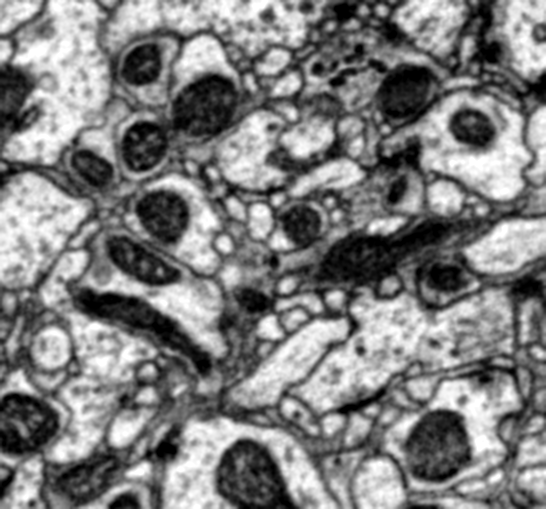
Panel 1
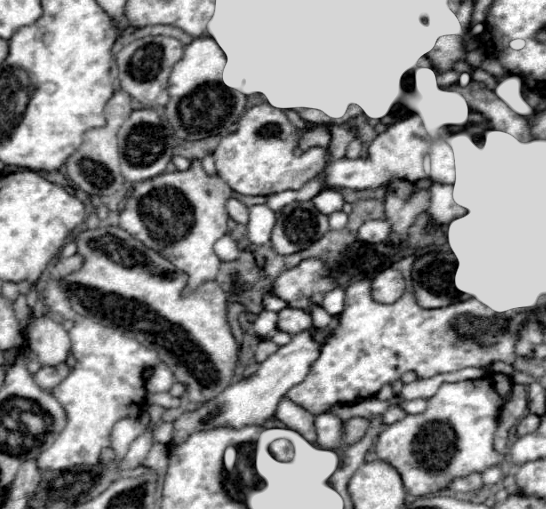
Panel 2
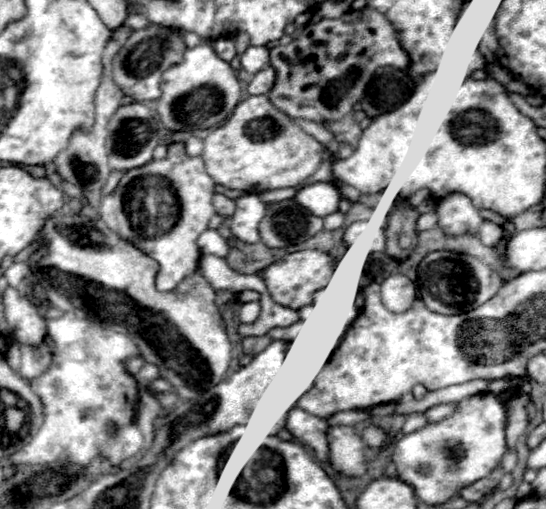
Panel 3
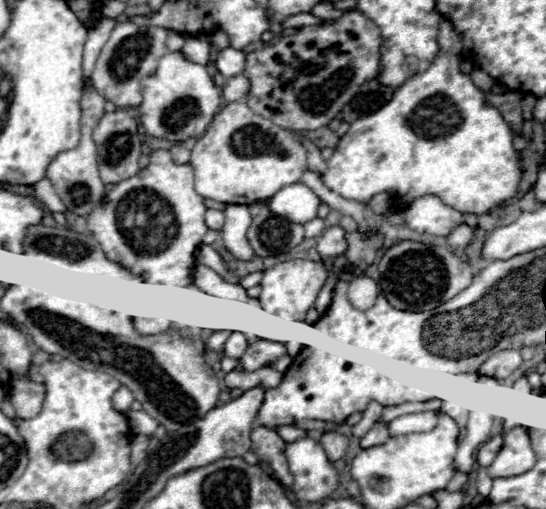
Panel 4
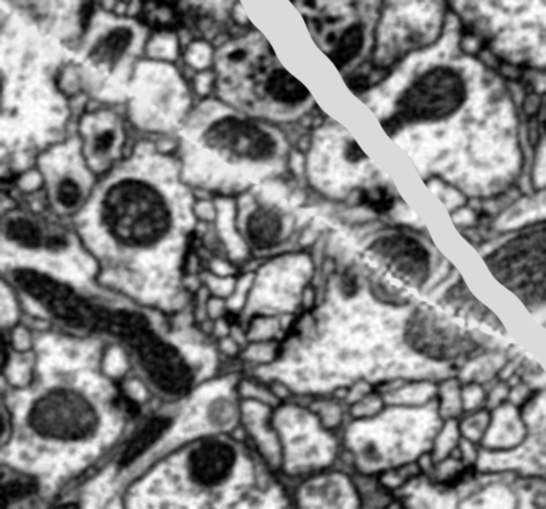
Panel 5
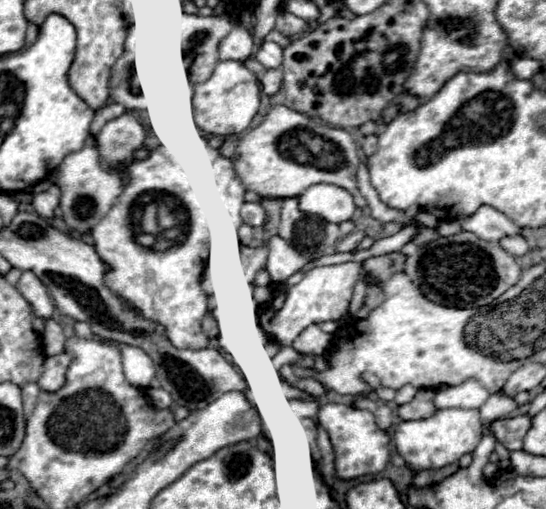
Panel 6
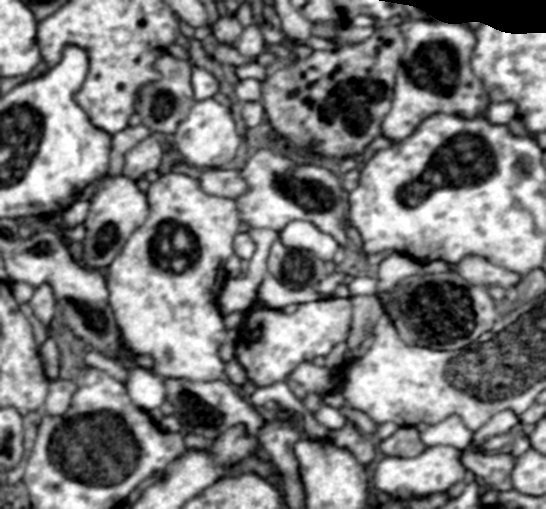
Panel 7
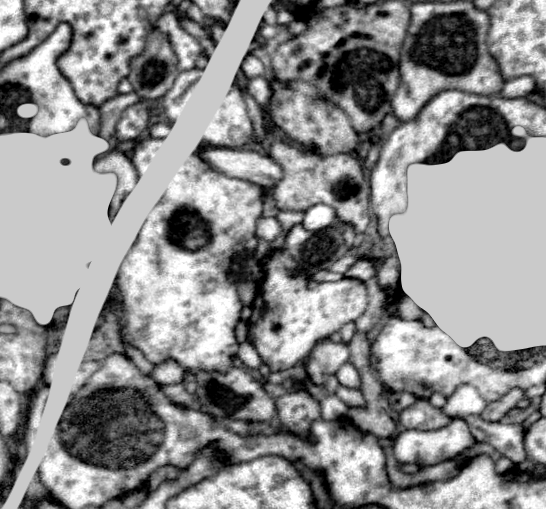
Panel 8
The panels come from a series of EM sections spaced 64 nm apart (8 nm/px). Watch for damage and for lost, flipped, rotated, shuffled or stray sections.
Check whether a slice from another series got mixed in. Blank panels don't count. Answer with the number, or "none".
none

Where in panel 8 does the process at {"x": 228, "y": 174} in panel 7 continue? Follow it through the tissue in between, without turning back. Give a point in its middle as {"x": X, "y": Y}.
{"x": 263, "y": 171}

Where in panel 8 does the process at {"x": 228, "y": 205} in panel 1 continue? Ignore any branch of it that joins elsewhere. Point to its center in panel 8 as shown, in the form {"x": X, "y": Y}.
{"x": 269, "y": 228}

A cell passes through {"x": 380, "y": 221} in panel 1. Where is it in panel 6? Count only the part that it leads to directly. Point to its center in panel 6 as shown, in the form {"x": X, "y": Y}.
{"x": 349, "y": 244}

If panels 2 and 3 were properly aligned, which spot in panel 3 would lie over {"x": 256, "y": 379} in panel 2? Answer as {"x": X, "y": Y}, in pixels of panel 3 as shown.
{"x": 245, "y": 373}

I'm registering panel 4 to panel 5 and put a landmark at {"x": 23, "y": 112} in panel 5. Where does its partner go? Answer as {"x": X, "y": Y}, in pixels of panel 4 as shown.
{"x": 38, "y": 115}

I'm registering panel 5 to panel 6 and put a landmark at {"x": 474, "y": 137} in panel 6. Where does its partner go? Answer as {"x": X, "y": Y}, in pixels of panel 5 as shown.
{"x": 427, "y": 114}

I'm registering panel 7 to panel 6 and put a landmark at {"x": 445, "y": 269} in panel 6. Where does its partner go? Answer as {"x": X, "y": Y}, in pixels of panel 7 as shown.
{"x": 426, "y": 308}

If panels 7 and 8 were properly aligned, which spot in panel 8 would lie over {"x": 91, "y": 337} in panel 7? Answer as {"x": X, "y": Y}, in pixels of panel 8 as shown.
{"x": 107, "y": 318}

